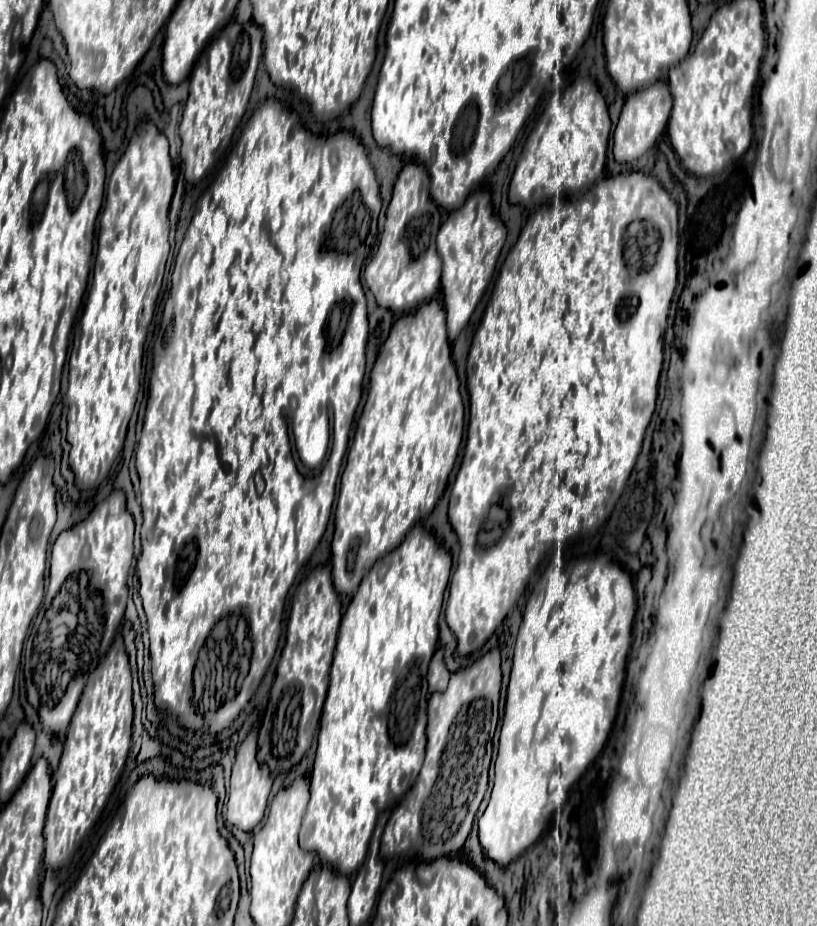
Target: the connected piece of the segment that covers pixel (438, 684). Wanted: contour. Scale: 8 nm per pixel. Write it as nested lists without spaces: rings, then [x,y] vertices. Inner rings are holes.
[[[442,646],[436,650],[432,662],[430,662],[430,670],[428,670],[428,684],[430,684],[430,692],[444,692],[448,688],[448,680],[450,680],[450,672],[444,666],[442,660]]]

